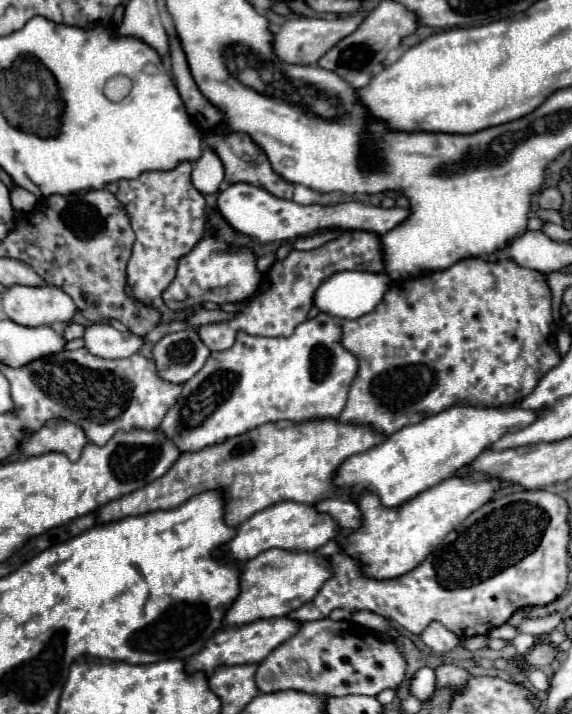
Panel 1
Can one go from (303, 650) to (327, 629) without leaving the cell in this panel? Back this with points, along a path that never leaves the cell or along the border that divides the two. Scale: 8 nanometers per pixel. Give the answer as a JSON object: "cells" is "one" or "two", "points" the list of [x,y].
{"cells":"one","points":[[318,644]]}

